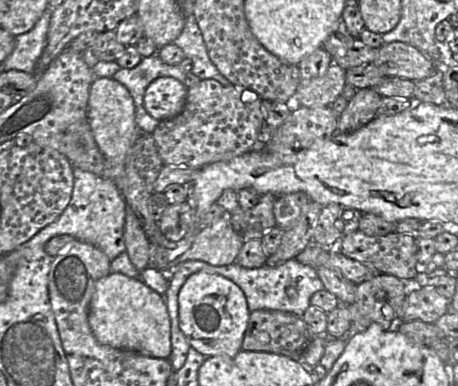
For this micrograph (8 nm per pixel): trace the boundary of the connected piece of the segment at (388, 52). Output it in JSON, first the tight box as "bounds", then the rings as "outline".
{"bounds":[372,41,437,81],"outline":[[[398,41],[383,43],[376,50],[376,57],[372,63],[384,76],[412,81],[423,80],[437,70],[436,64],[417,48]]]}

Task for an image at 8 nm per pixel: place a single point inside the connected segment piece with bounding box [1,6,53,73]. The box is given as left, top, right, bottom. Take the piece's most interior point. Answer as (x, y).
(28, 48)

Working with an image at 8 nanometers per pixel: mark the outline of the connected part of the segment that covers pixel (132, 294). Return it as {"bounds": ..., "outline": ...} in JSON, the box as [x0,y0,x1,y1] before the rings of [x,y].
{"bounds":[88,273,171,358],"outline":[[[109,273],[99,279],[90,301],[88,323],[103,345],[155,358],[169,358],[171,354],[170,318],[164,299],[139,278]]]}

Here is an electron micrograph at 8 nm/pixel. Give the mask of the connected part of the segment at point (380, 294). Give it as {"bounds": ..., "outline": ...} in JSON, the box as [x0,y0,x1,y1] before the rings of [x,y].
{"bounds":[346,274,408,333],"outline":[[[379,274],[371,280],[357,285],[356,298],[352,304],[346,305],[351,317],[351,333],[365,331],[372,323],[379,324],[384,330],[397,331],[402,321],[402,307],[408,292],[407,282],[390,274]]]}

